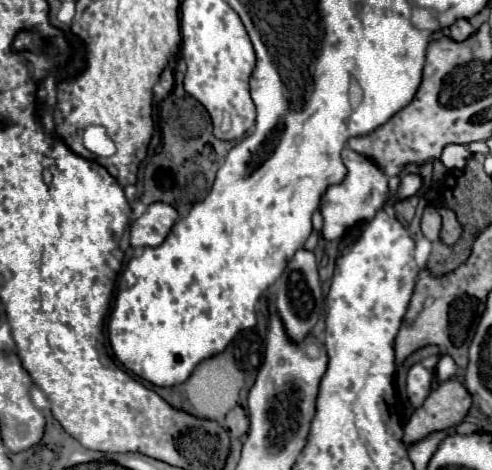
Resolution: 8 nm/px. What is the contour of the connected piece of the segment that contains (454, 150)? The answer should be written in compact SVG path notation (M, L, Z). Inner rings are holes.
M446 145L444 151L442 151L440 161L448 169L464 169L464 165L468 163L470 157L472 157L472 153L464 145Z

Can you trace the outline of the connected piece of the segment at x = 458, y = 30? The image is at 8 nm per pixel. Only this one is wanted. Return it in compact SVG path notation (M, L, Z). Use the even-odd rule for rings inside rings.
M456 19L456 21L452 23L452 27L450 27L450 35L452 35L452 39L456 39L456 41L464 41L464 39L468 39L472 33L474 33L474 29L472 29L472 25L470 25L468 19Z

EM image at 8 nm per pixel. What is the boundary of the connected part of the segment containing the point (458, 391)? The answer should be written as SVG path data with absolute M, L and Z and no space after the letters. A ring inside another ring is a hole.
M448 379L440 383L424 401L420 409L412 413L412 417L404 425L404 445L412 445L430 433L444 431L456 427L468 415L472 405L470 393L456 379Z

